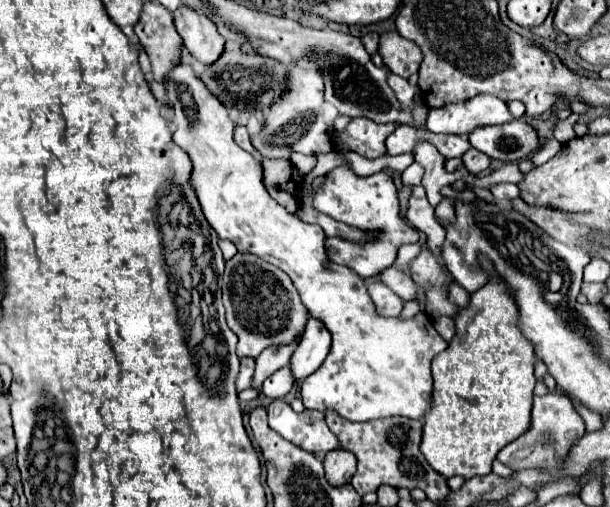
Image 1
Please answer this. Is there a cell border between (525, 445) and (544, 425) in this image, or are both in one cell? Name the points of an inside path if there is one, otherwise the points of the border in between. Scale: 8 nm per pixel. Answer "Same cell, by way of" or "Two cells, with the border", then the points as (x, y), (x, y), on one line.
Same cell, by way of (534, 436)

